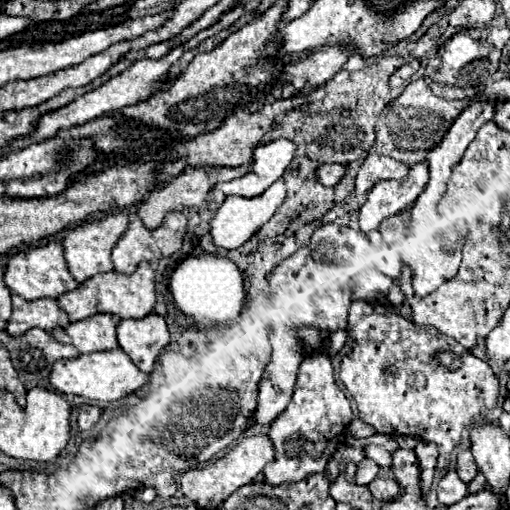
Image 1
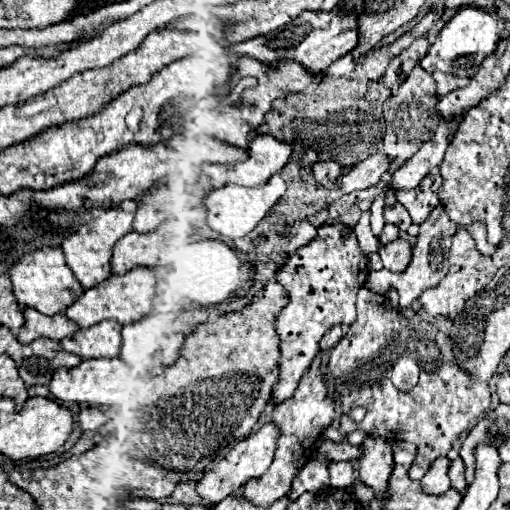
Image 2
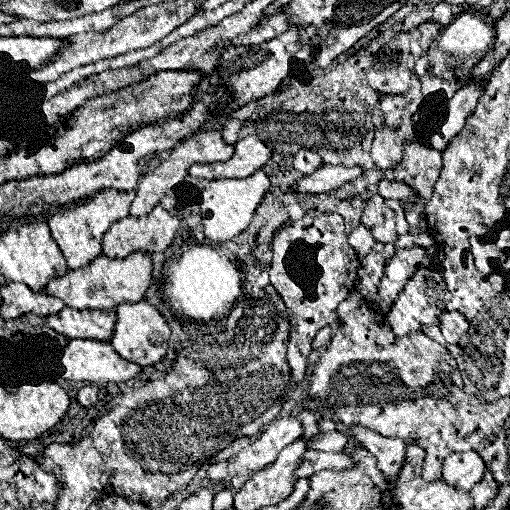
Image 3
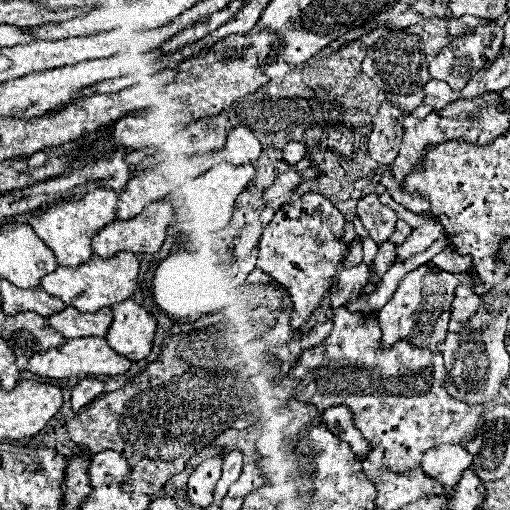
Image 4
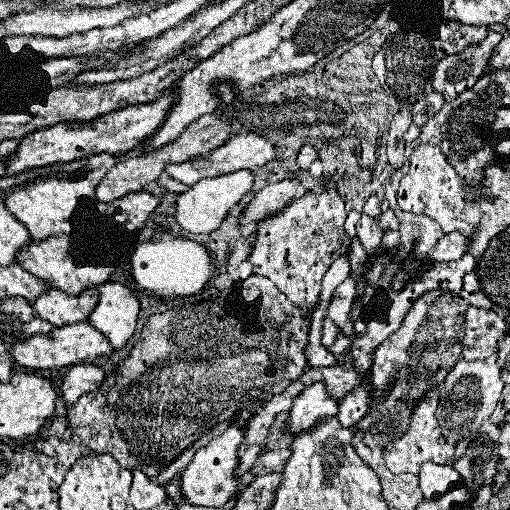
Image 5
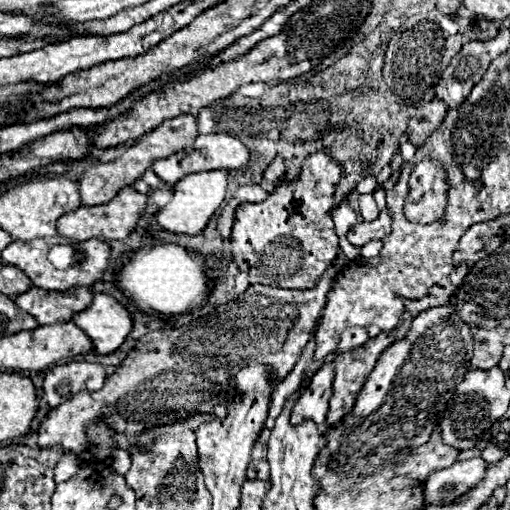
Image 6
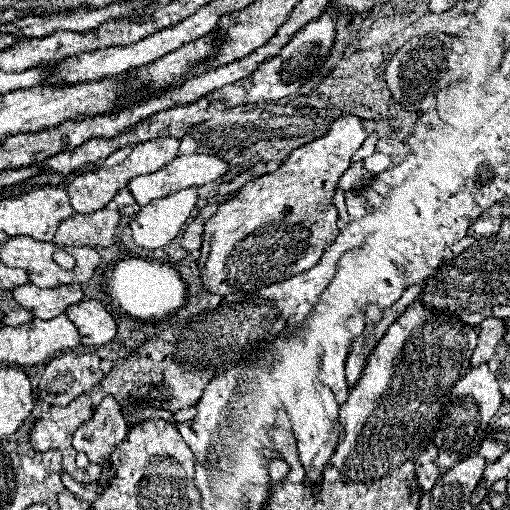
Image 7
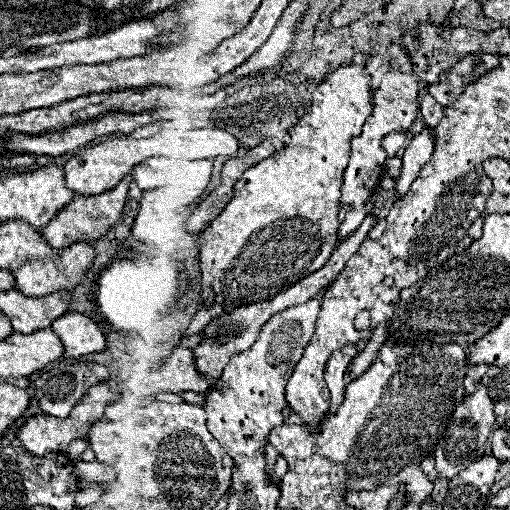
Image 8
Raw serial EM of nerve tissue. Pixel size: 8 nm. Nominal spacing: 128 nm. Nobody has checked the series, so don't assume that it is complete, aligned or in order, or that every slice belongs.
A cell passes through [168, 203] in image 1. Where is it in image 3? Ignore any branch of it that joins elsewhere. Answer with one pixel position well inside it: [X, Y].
[205, 148]

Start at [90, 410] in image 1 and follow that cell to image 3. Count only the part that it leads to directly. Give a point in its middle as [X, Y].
[87, 397]

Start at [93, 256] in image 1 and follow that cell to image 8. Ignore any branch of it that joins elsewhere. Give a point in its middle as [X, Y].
[40, 196]

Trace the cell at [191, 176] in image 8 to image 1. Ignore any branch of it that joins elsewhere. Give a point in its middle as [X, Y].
[240, 219]

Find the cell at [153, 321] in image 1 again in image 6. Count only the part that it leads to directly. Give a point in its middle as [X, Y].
[108, 323]

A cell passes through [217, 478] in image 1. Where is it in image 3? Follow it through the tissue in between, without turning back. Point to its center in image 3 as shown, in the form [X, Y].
[256, 456]

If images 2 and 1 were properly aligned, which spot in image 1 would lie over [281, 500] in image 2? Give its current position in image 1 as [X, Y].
[295, 493]

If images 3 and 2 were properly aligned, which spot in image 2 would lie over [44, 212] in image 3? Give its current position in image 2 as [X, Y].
[43, 226]

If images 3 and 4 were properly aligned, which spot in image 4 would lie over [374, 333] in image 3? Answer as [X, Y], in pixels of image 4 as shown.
[366, 322]

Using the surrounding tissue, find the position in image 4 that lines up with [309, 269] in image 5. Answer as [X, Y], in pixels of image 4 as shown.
[308, 252]

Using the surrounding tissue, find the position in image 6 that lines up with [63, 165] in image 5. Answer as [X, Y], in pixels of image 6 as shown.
[57, 173]

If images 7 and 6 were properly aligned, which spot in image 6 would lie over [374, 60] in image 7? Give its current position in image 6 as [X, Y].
[384, 33]

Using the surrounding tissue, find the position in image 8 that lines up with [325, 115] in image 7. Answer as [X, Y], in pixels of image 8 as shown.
[324, 91]

